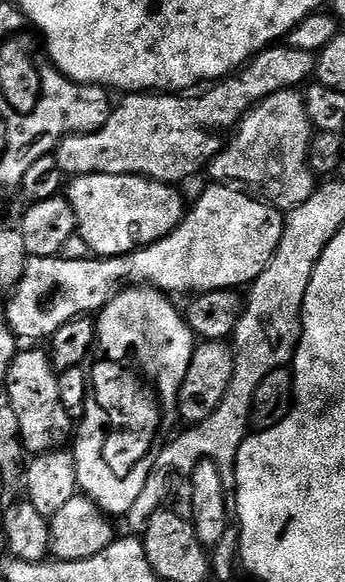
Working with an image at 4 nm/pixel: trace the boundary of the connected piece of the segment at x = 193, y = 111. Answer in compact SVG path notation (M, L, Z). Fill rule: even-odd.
M276 45L273 47L266 47L263 51L258 51L253 58L244 63L242 67L233 75L227 76L225 79L218 80L206 88L204 95L195 95L199 93L131 93L126 97L118 100L117 106L112 110L109 121L105 121L105 125L101 129L97 129L88 135L68 135L67 138L59 142L58 147L55 148L53 154L57 157L57 165L62 169L64 176L74 177L77 175L143 175L146 179L156 179L162 183L169 183L172 185L183 185L190 175L195 175L199 170L206 168L211 160L223 150L225 146L225 134L223 135L223 127L228 129L234 128L239 120L251 110L256 107L261 101L265 101L273 93L281 93L282 91L289 91L292 89L299 89L304 86L314 76L315 60L317 58L316 52L306 51L305 49L293 49L286 45Z

